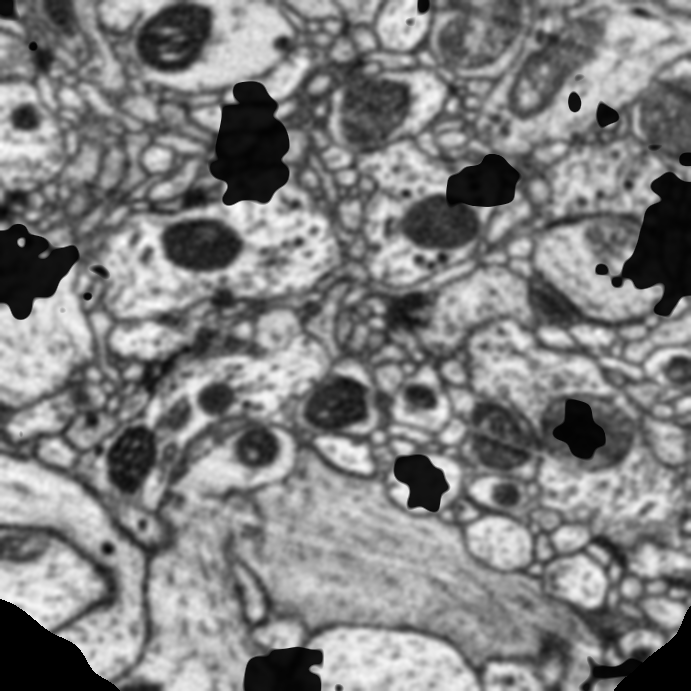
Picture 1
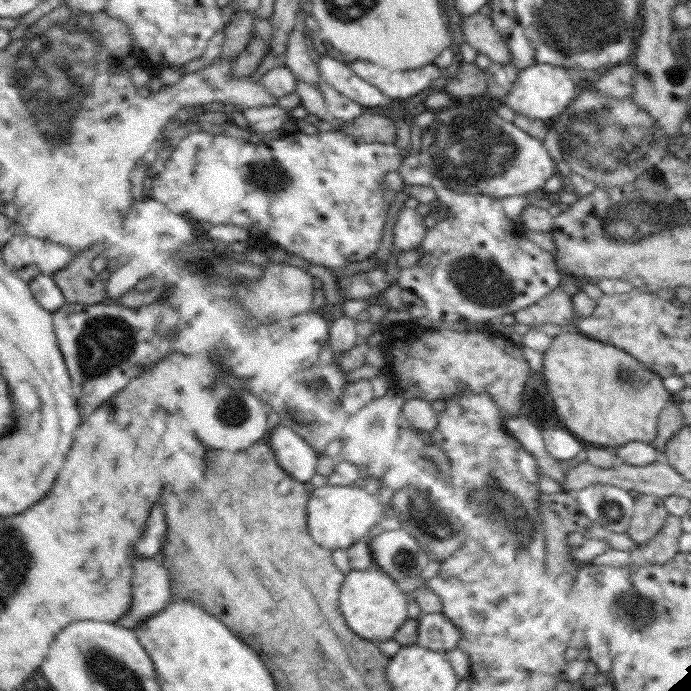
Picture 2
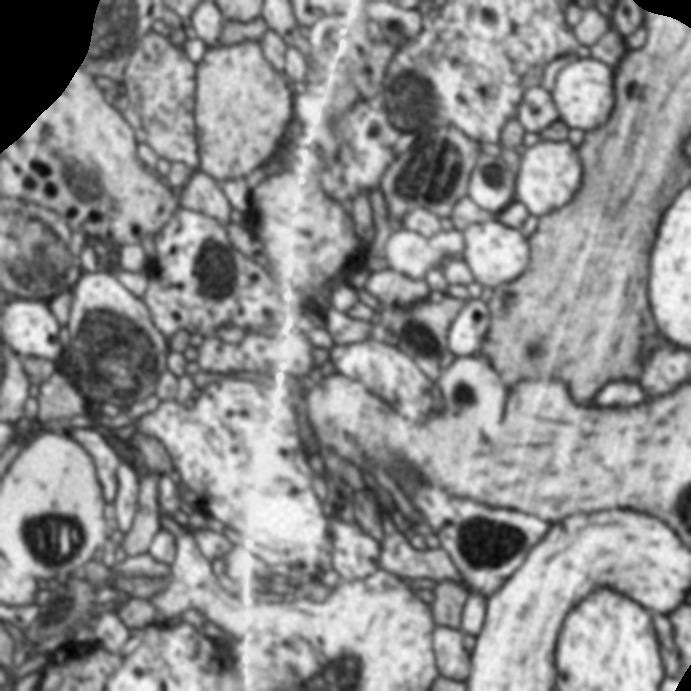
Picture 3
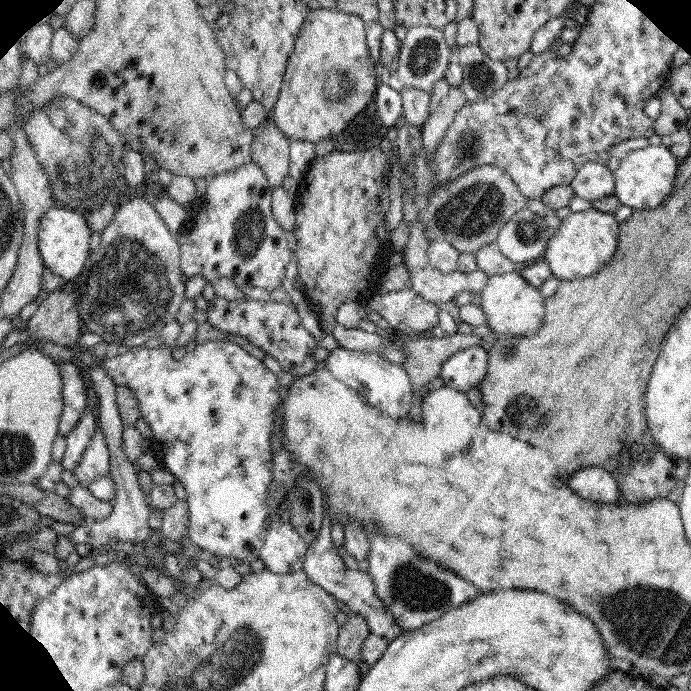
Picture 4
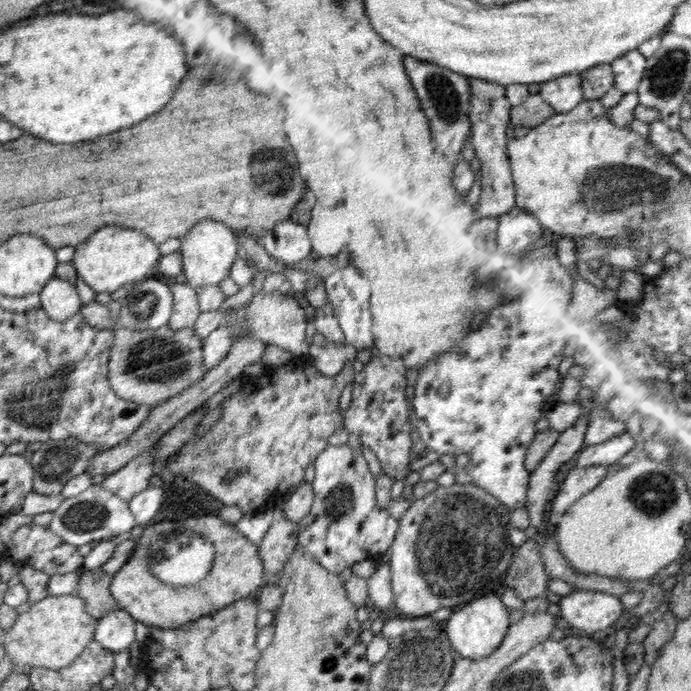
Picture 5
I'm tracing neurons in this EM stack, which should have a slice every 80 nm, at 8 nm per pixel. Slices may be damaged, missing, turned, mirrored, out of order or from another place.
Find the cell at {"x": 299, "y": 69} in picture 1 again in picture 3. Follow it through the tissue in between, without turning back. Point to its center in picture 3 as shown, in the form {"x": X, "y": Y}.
{"x": 106, "y": 462}

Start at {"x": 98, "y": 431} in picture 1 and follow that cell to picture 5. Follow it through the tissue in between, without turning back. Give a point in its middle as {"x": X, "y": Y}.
{"x": 534, "y": 110}

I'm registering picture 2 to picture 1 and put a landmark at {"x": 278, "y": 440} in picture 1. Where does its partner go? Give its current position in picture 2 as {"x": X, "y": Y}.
{"x": 246, "y": 412}

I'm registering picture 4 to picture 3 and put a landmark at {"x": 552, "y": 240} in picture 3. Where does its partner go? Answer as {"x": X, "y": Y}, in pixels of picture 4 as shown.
{"x": 564, "y": 308}

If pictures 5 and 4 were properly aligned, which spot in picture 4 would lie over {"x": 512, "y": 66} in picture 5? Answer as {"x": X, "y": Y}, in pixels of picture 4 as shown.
{"x": 398, "y": 666}

